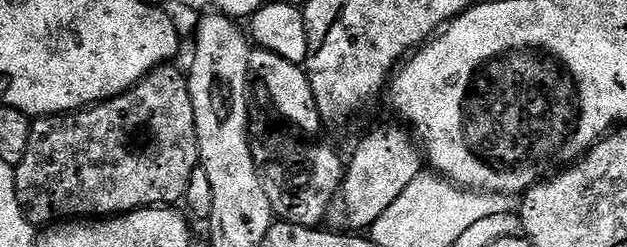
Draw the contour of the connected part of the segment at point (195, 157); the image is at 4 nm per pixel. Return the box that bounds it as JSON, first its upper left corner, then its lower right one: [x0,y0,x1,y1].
[16,64,200,219]

